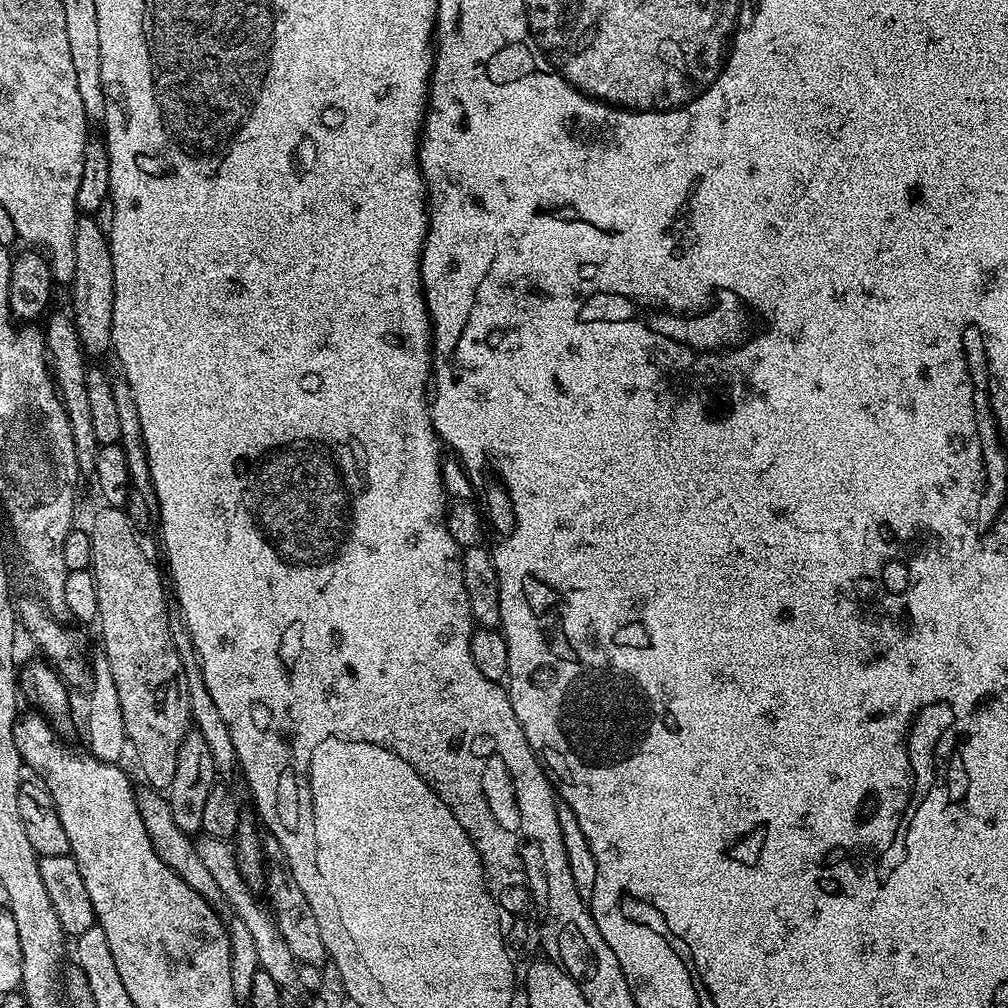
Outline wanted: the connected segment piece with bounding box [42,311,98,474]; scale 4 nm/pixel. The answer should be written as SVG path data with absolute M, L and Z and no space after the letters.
M53 311L47 317L48 325L43 325L44 350L48 358L48 366L52 369L52 381L56 383L56 393L64 407L66 418L70 422L70 430L74 440L74 454L76 465L81 473L94 473L94 458L96 457L97 443L94 438L94 428L90 426L90 406L86 399L86 353L76 330L76 324L71 315Z

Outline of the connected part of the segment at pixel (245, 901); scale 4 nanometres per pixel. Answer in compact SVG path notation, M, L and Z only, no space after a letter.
M203 834L197 835L194 843L198 850L198 858L202 858L206 870L213 876L214 882L218 882L218 886L222 890L224 904L232 907L231 915L242 918L242 922L246 922L246 927L250 929L250 935L254 937L254 950L258 950L260 971L270 974L270 978L274 978L274 982L278 985L295 985L298 962L294 958L294 954L290 954L290 946L286 946L286 942L282 942L282 934L278 934L269 909L261 901L261 905L256 901L257 893L249 888L247 882L242 878L236 865L236 853L233 845L229 841Z

